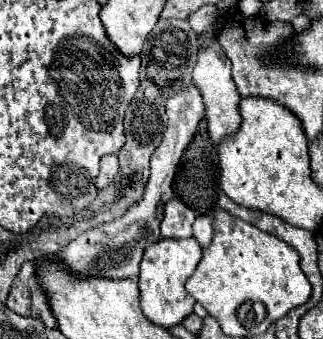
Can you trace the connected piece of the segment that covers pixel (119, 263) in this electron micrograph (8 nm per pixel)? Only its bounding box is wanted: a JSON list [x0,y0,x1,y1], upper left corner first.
[56,84,204,278]

